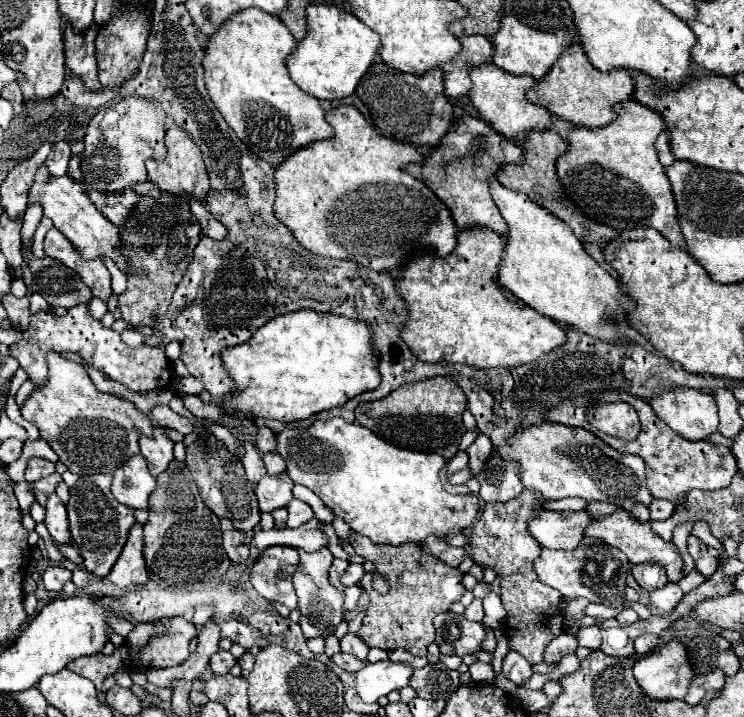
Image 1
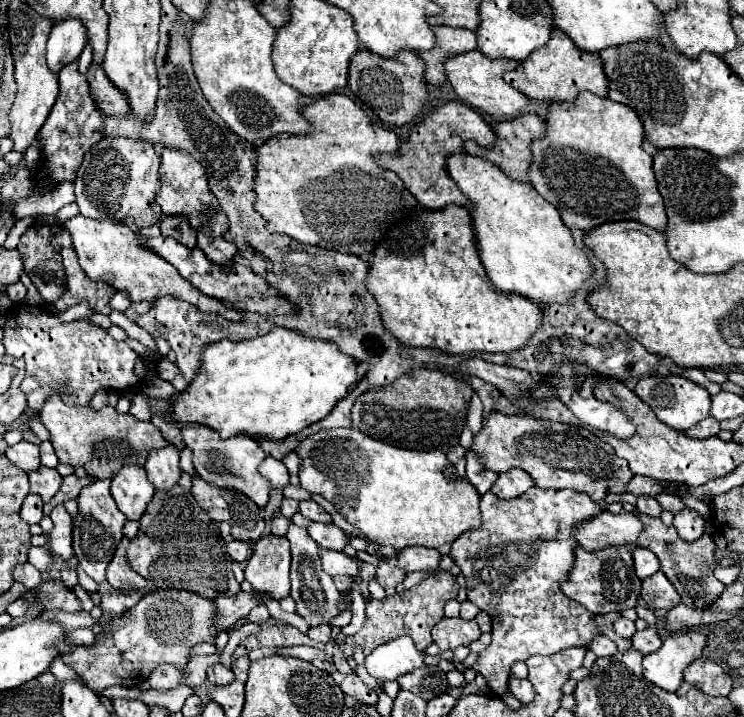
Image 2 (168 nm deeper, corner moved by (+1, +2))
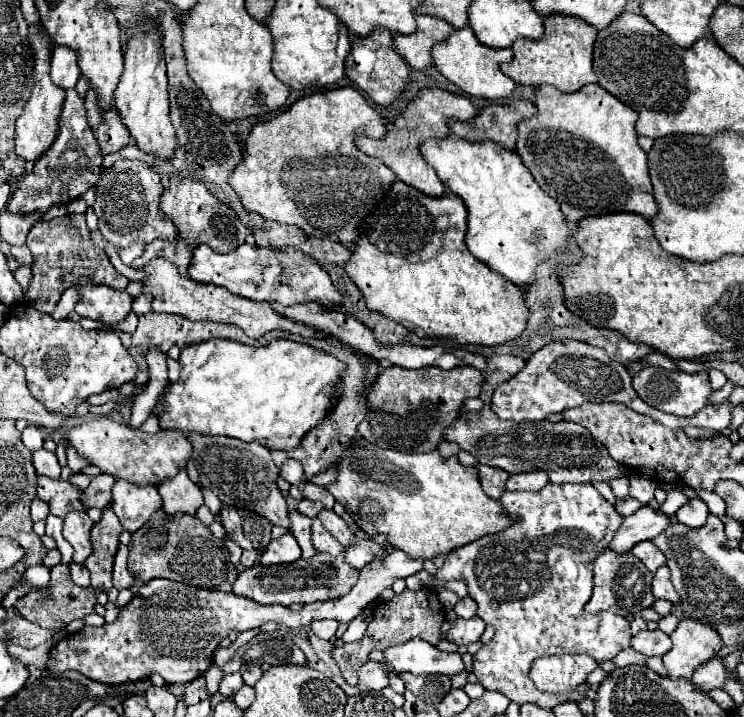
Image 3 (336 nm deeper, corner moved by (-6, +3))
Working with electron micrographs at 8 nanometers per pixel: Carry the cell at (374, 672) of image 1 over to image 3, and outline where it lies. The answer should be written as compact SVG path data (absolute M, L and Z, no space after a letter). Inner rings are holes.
M420 638L390 646L384 650L384 656L396 674L412 672L412 674L454 676L464 670L464 662L460 654L442 652L436 646L422 642Z

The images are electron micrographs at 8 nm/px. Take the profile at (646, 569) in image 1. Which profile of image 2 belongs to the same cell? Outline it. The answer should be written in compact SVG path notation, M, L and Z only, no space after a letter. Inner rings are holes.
M635 547L633 559L635 559L635 573L641 579L647 579L649 575L653 575L659 569L659 559L655 557L655 553L651 553L645 547Z

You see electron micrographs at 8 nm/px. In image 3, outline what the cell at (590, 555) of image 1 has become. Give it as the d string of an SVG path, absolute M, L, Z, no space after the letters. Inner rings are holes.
M612 550L600 552L600 556L594 560L594 592L590 602L586 604L586 612L596 614L602 610L610 610L618 616L640 616L640 610L652 606L656 600L650 592L652 576L648 568L630 552L628 554L616 554Z

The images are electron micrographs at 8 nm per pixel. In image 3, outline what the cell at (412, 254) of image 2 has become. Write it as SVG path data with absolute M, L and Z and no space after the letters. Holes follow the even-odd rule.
M396 180L384 202L362 224L360 242L354 246L348 276L364 294L366 306L408 328L420 338L450 338L458 344L500 346L516 340L526 330L530 308L526 306L524 290L492 272L484 262L474 258L466 248L468 212L464 202L446 192L440 198L430 198L402 180Z

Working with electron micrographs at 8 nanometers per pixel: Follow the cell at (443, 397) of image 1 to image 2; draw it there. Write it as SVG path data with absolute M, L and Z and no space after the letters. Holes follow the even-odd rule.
M413 369L385 387L367 389L361 393L351 409L353 427L365 435L391 443L393 447L431 451L441 449L449 451L451 445L457 445L463 431L463 409L467 409L473 389L463 379L445 373L441 369Z

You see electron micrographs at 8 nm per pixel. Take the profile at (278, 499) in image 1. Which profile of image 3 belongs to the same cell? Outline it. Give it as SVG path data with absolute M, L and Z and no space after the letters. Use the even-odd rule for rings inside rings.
M286 460L282 466L280 466L280 476L290 482L290 484L300 484L304 472L302 472L302 464L298 460Z

